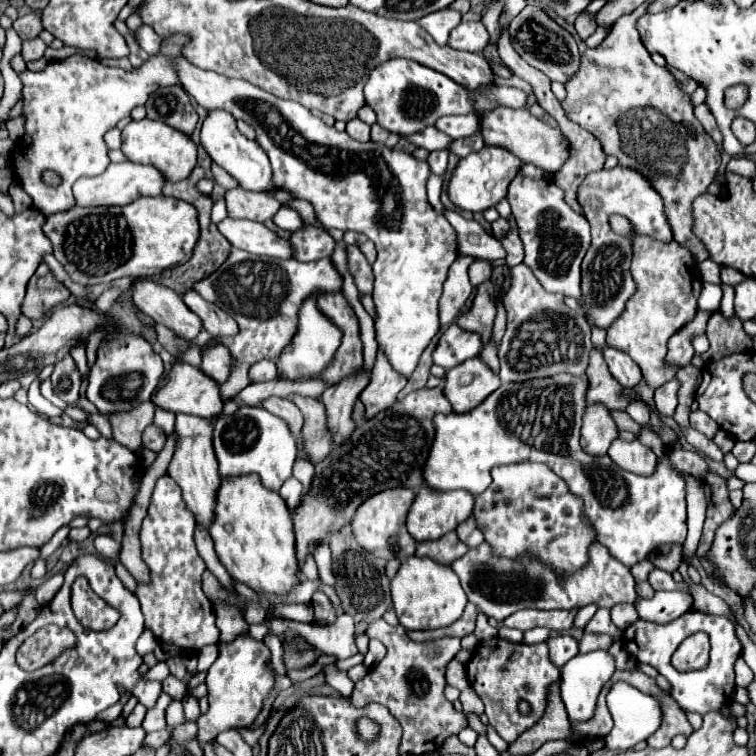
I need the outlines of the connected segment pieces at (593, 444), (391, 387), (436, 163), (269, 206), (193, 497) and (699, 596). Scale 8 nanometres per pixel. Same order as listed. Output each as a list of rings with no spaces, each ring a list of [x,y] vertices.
[[[603,403],[589,405],[583,417],[581,447],[589,455],[605,455],[611,441],[619,437],[619,429],[611,417],[611,411]]]
[[[377,353],[375,367],[371,371],[371,381],[361,393],[361,401],[365,403],[365,419],[375,417],[379,411],[389,409],[397,401],[397,393],[407,385],[405,375],[397,375],[393,367],[389,367],[389,359]]]
[[[443,149],[443,151],[433,151],[433,153],[429,153],[427,163],[429,163],[431,173],[435,173],[435,175],[443,175],[445,169],[447,169],[447,157],[449,157],[449,153],[447,153],[445,149]]]
[[[241,187],[229,189],[225,193],[227,211],[233,219],[251,219],[251,221],[267,221],[275,215],[281,203],[265,193],[249,193]]]
[[[175,415],[175,453],[169,463],[167,475],[171,475],[183,491],[183,499],[187,507],[193,511],[195,521],[205,529],[213,521],[213,505],[219,489],[219,473],[217,473],[217,457],[213,455],[213,423],[209,419],[191,417],[191,415]]]
[[[681,563],[677,571],[681,573],[683,581],[689,585],[689,593],[691,593],[691,595],[693,595],[693,599],[695,599],[695,609],[705,611],[705,613],[723,615],[723,617],[731,619],[731,609],[729,609],[729,605],[727,605],[723,599],[715,597],[715,595],[713,595],[713,593],[709,593],[703,585],[693,583],[693,581],[689,579],[689,575],[687,575],[687,563]]]

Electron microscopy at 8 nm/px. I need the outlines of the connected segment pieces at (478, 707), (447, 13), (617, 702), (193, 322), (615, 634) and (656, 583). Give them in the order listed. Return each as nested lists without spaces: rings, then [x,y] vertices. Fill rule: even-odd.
[[[467,687],[467,689],[461,693],[459,701],[463,703],[463,713],[465,713],[466,717],[472,712],[478,716],[481,716],[484,712],[484,704],[481,703],[481,699],[479,699],[479,695],[475,693],[473,687]]]
[[[453,9],[437,11],[433,15],[427,15],[427,17],[419,19],[419,25],[435,39],[437,45],[445,45],[451,29],[455,29],[459,23],[461,23],[461,15]]]
[[[617,683],[609,695],[607,695],[607,705],[609,705],[609,711],[613,715],[613,721],[615,721],[615,727],[611,729],[611,733],[605,737],[605,747],[607,749],[619,749],[619,751],[627,751],[627,749],[633,749],[635,743],[647,739],[649,735],[653,735],[659,725],[661,725],[661,719],[663,719],[663,713],[661,713],[661,703],[645,693],[639,693],[639,689],[627,685],[627,683]]]
[[[137,279],[133,283],[133,303],[157,323],[169,327],[181,339],[191,341],[203,327],[201,319],[189,311],[183,299],[169,287],[151,281]]]
[[[597,609],[593,619],[587,623],[585,633],[599,633],[599,635],[605,633],[605,635],[613,637],[613,641],[621,641],[621,637],[623,637],[623,631],[613,625],[610,610],[608,609]]]
[[[653,569],[647,577],[647,581],[651,583],[651,587],[655,591],[673,591],[673,589],[683,589],[687,591],[687,585],[685,583],[675,583],[673,577],[667,573],[667,571],[661,571],[661,569]]]

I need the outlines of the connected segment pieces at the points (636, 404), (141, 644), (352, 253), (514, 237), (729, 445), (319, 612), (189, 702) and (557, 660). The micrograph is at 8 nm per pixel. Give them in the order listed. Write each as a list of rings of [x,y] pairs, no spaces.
[[[631,401],[625,409],[633,419],[637,419],[637,423],[649,423],[649,407],[645,405],[645,401]]]
[[[141,635],[139,641],[137,641],[137,651],[139,651],[141,657],[147,655],[147,653],[153,653],[155,647],[157,647],[157,639],[155,639],[155,637],[143,637],[143,635]]]
[[[357,245],[347,247],[349,255],[349,271],[355,277],[355,285],[361,295],[371,295],[373,293],[373,271],[371,265],[367,263],[365,255],[359,251]]]
[[[509,219],[509,225],[511,225],[511,231],[507,233],[507,239],[503,239],[503,247],[507,251],[507,265],[517,265],[519,261],[523,261],[523,243],[519,239],[519,233],[517,233],[517,223],[515,219]]]
[[[719,431],[719,433],[715,435],[715,439],[713,439],[713,441],[719,445],[719,449],[721,449],[723,453],[729,453],[729,451],[733,449],[733,445],[735,445],[733,435],[729,435],[727,431]]]
[[[317,591],[317,593],[313,595],[313,601],[311,601],[311,603],[313,603],[313,609],[315,609],[315,617],[317,617],[317,619],[329,619],[329,623],[335,621],[335,611],[333,611],[331,601],[327,599],[325,593]]]
[[[185,695],[181,703],[183,703],[183,707],[185,707],[185,719],[187,719],[187,721],[197,721],[197,717],[201,715],[199,705],[197,705],[197,699],[191,697],[191,695]]]
[[[563,635],[563,637],[549,637],[547,639],[549,643],[549,653],[551,653],[551,661],[561,669],[571,657],[575,657],[579,653],[577,649],[577,641],[569,635]]]

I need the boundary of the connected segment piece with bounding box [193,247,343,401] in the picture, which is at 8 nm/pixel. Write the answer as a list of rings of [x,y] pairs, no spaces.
[[[235,247],[229,251],[229,257],[225,259],[225,263],[221,263],[221,267],[217,267],[217,271],[197,281],[193,289],[203,299],[211,303],[219,303],[221,309],[231,313],[231,317],[239,325],[239,333],[235,337],[215,339],[217,343],[229,349],[231,365],[233,365],[231,379],[227,381],[227,385],[221,385],[223,401],[235,397],[243,387],[249,385],[247,371],[253,363],[261,359],[275,361],[279,357],[285,343],[291,341],[297,329],[297,311],[303,299],[307,299],[315,291],[319,293],[339,291],[341,285],[343,279],[335,271],[329,259],[301,263],[295,259],[273,259],[273,257],[251,255]]]

